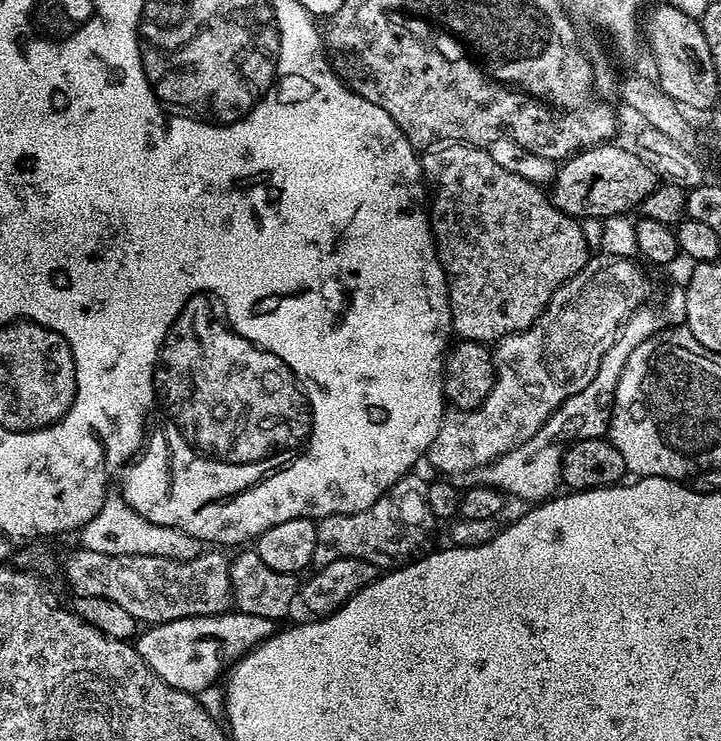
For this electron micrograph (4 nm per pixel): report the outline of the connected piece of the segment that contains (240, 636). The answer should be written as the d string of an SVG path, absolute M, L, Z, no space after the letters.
M229 610L221 616L191 616L145 627L145 632L134 640L134 647L136 653L148 664L148 669L162 678L162 682L166 682L171 688L201 694L219 678L220 671L222 676L226 666L243 658L263 640L268 640L277 628L275 620Z

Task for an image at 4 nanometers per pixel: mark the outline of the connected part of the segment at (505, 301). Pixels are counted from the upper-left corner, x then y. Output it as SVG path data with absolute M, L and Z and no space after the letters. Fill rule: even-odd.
M463 142L429 148L420 156L424 179L430 185L430 219L436 252L448 277L452 332L461 340L499 342L505 336L525 332L539 321L557 288L575 281L589 267L588 240L580 229L579 219L565 214L552 203L547 191L511 172L516 170L505 164L499 164L480 146Z

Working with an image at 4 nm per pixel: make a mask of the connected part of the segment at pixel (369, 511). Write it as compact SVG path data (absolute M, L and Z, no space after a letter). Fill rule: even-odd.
M417 474L404 476L374 506L370 506L361 512L355 512L349 516L326 516L316 524L316 545L314 546L313 565L316 568L326 566L330 562L338 562L344 556L353 556L359 560L370 562L378 570L395 570L403 568L406 564L412 564L416 560L427 556L433 551L432 539L436 536L438 521L436 515L430 510L428 501L429 481L423 480Z

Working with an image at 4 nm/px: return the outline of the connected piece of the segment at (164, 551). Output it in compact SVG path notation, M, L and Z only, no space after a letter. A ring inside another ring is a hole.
M109 495L97 507L94 518L79 529L79 543L90 550L98 550L115 556L165 556L171 560L193 560L205 551L205 541L194 538L177 528L165 524L155 524L142 518L128 505L127 500Z

